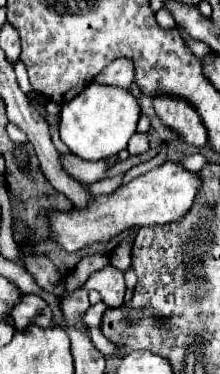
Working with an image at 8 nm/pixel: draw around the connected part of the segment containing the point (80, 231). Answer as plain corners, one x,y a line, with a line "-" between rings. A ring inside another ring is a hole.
165,161
163,165
147,171
145,175
129,181
127,185
119,187
115,193
107,197
95,197
91,205
83,211
73,209
71,213
55,211
51,213
51,231
55,241
65,251
77,251
91,243
107,243
111,237
119,235
121,231
129,229
131,225
163,225
185,219
193,201
201,189
201,175
185,169
181,163

